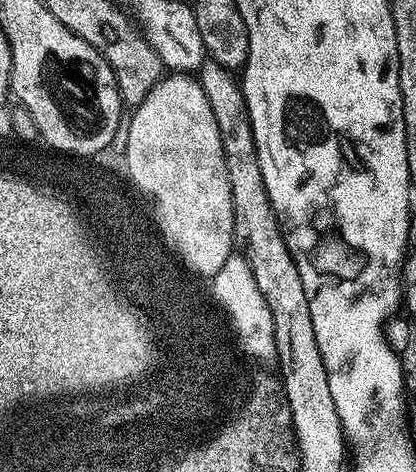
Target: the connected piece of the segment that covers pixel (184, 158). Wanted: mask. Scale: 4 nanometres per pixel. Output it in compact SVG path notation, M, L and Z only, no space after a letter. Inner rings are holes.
M171 73L163 77L130 112L125 135L126 131L127 143L133 148L127 165L129 181L139 183L139 187L159 199L159 223L163 223L167 239L171 239L170 243L178 248L191 267L207 272L214 279L221 265L225 265L227 258L233 254L233 199L217 121L213 117L213 109L209 109L209 97L205 97L205 89L198 78L187 73Z

